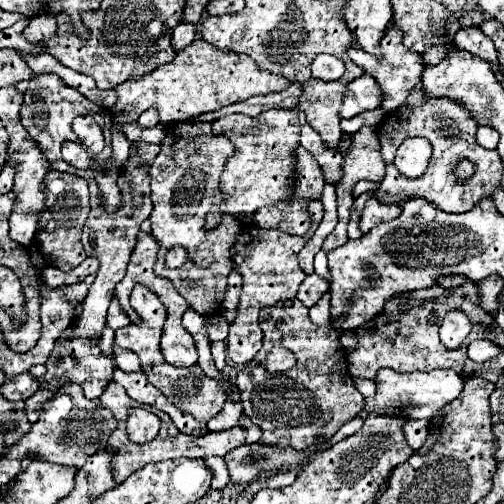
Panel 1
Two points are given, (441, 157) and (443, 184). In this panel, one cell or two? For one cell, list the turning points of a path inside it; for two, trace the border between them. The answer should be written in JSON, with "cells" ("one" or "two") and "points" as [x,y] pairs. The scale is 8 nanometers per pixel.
{"cells":"one","points":[[439,171]]}

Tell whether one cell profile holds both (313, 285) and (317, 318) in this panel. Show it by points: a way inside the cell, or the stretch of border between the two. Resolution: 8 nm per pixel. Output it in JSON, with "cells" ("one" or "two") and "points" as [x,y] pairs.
{"cells":"two","points":[[309,309],[325,293],[329,293]]}

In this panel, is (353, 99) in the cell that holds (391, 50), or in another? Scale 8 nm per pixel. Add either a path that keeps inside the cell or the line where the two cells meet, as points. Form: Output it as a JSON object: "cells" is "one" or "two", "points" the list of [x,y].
{"cells":"two","points":[[362,72],[371,74],[375,78],[375,81],[382,88],[384,92],[384,98],[381,106]]}

